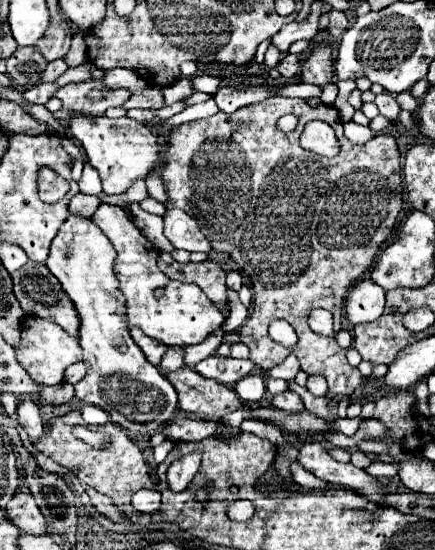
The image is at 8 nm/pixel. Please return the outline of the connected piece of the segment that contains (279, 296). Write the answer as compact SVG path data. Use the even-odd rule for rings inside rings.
M269 98L259 104L243 106L233 114L217 112L211 118L181 124L171 130L171 140L165 152L165 164L161 178L167 190L167 208L181 208L193 216L201 232L209 238L215 252L229 254L239 268L251 278L255 296L253 310L247 322L239 330L239 338L251 350L251 360L261 368L273 368L281 364L293 348L283 348L267 334L267 322L283 318L294 327L298 341L296 356L301 370L307 374L321 374L329 384L331 396L347 396L363 386L363 376L353 368L335 338L314 333L307 324L313 308L325 308L335 318L335 330L341 330L341 318L345 298L355 282L363 278L373 266L381 244L393 230L393 220L403 208L401 196L401 156L393 136L379 134L363 146L355 146L343 136L339 112L333 106L305 106L303 98ZM283 114L299 116L299 124L293 132L283 134L277 130L277 120ZM309 120L325 120L333 126L335 134L341 134L341 152L335 158L313 156L299 146L299 134Z

